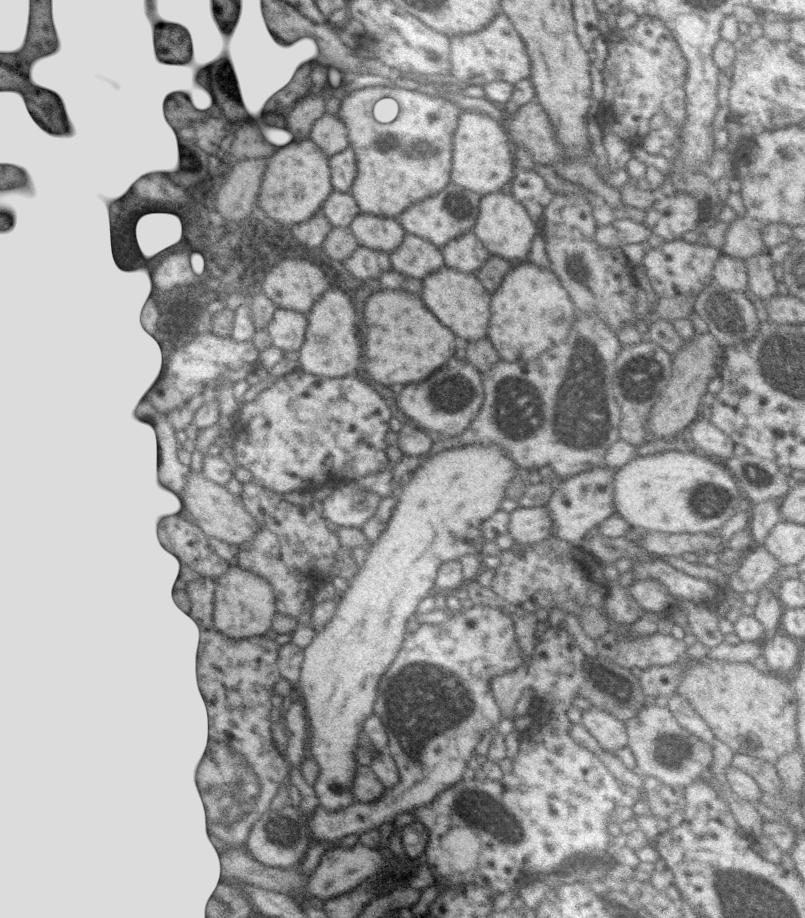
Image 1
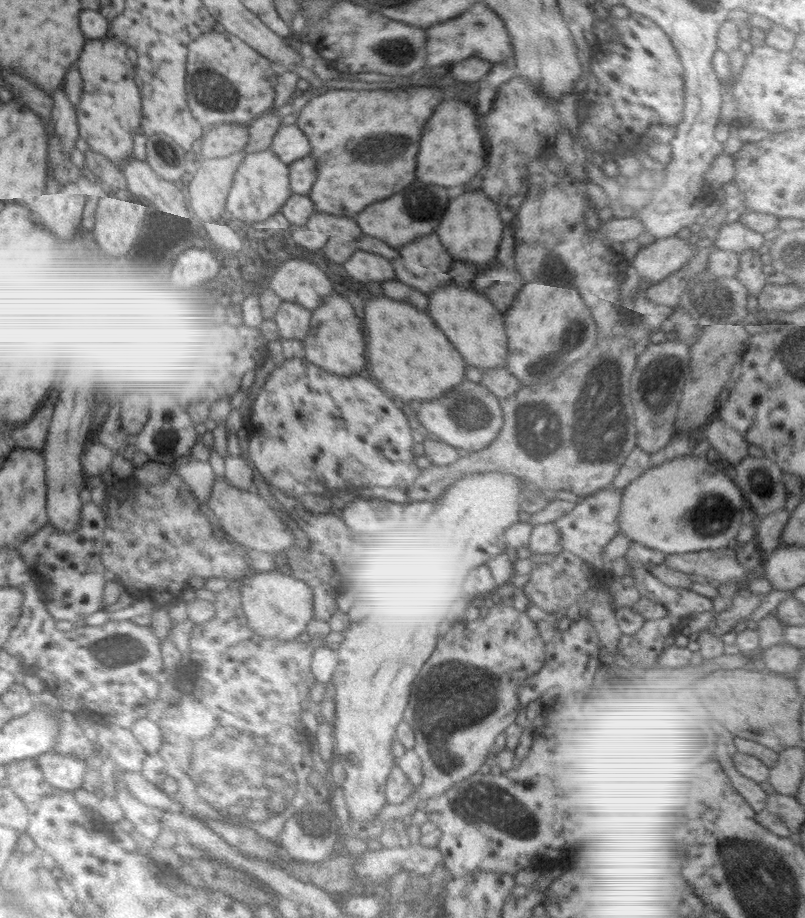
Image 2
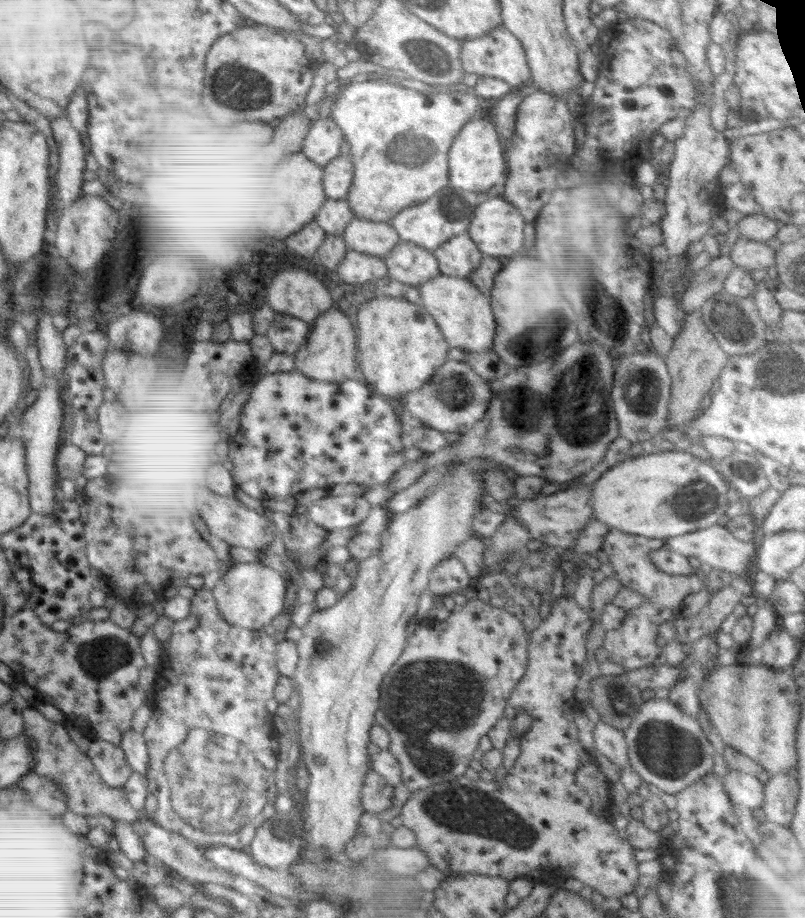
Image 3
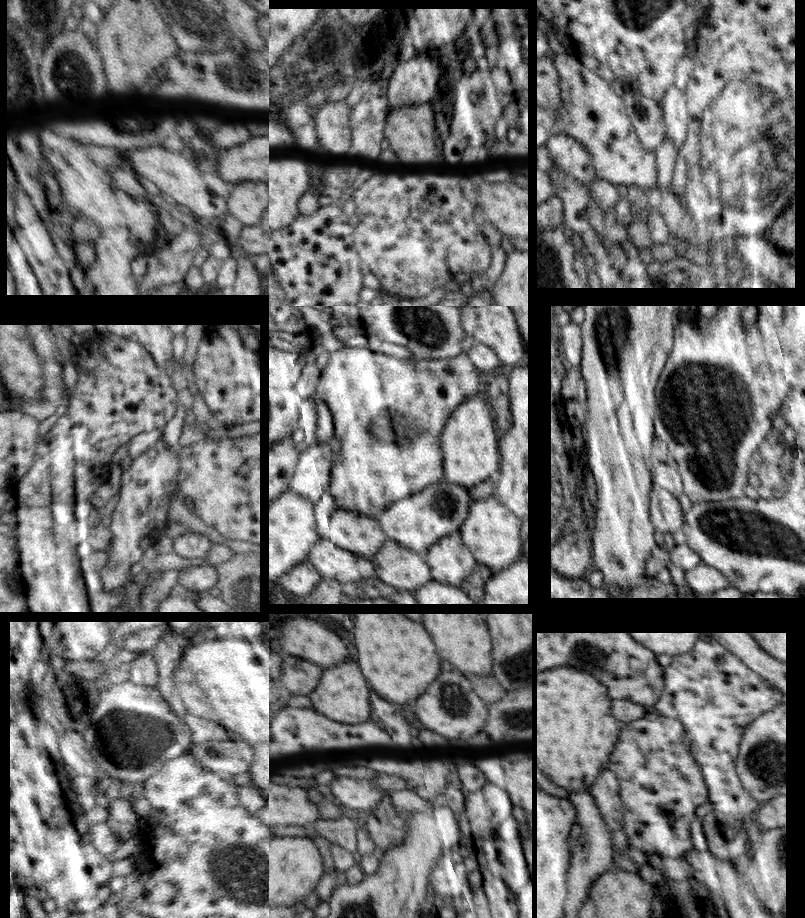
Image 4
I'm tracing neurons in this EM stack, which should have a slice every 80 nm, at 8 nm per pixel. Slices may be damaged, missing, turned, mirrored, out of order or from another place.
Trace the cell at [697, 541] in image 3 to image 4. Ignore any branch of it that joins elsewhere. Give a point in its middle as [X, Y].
[203, 193]

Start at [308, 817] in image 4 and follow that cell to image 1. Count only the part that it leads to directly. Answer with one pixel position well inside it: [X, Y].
[215, 511]

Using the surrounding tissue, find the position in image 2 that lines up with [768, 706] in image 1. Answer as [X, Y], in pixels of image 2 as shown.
[771, 702]

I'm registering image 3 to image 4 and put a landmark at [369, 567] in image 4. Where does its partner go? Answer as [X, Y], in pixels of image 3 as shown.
[379, 269]

